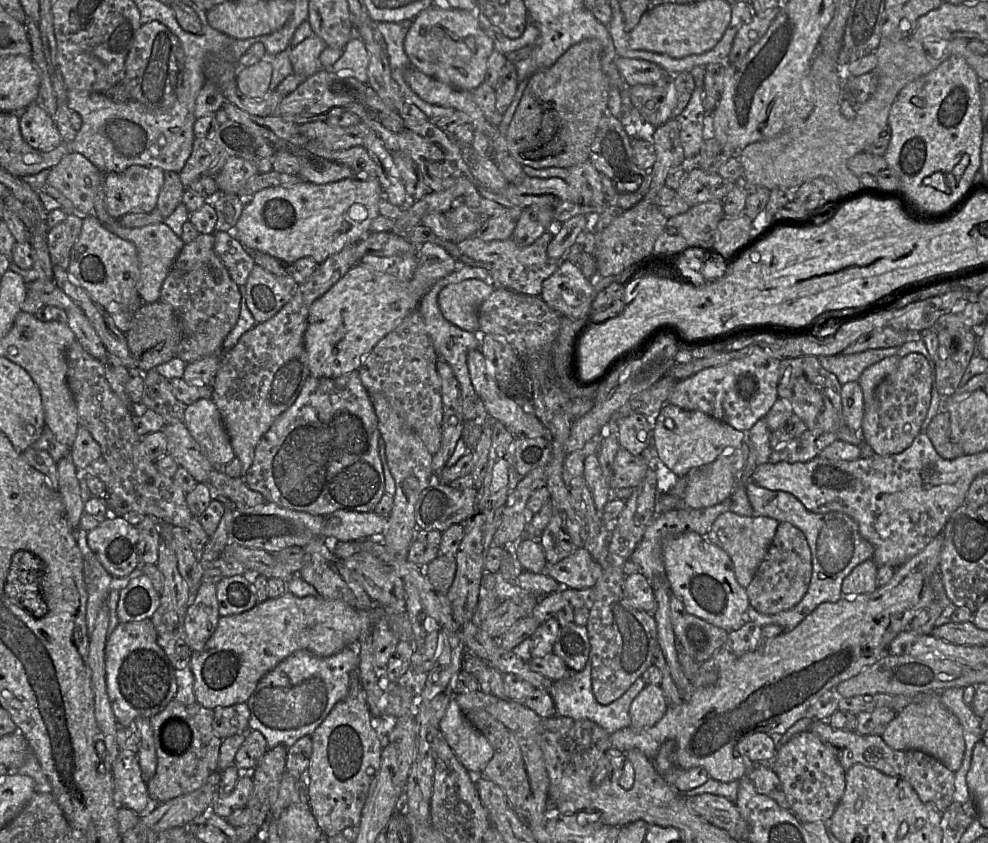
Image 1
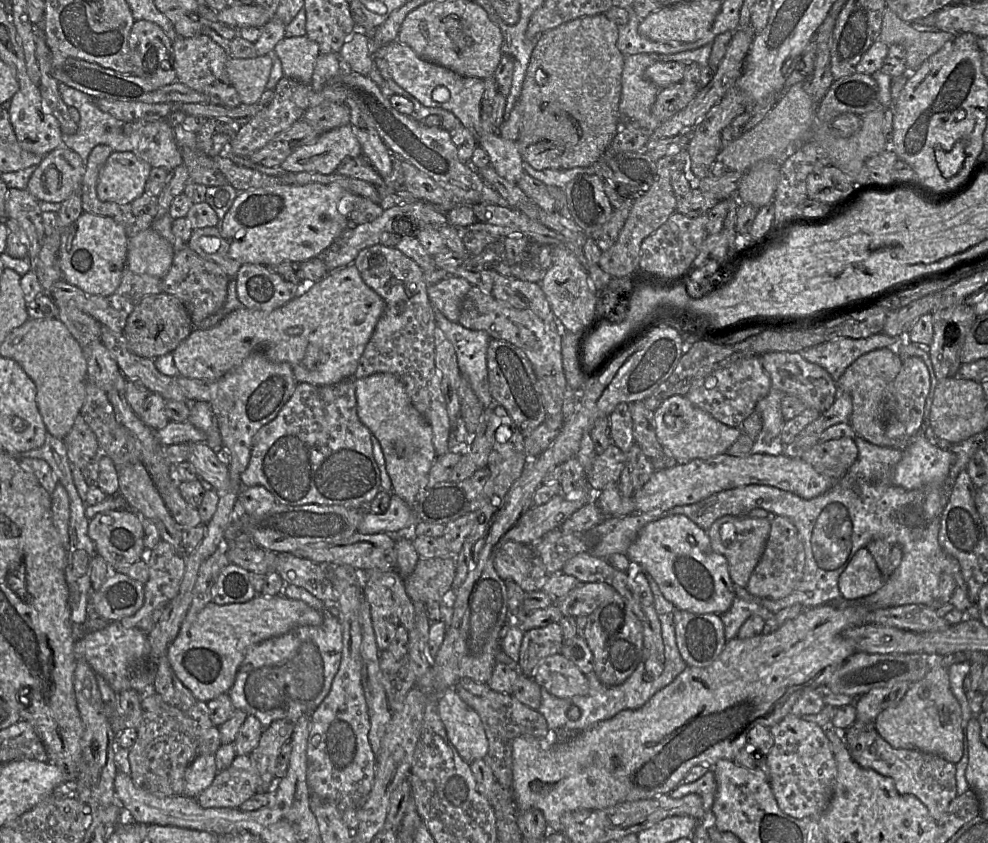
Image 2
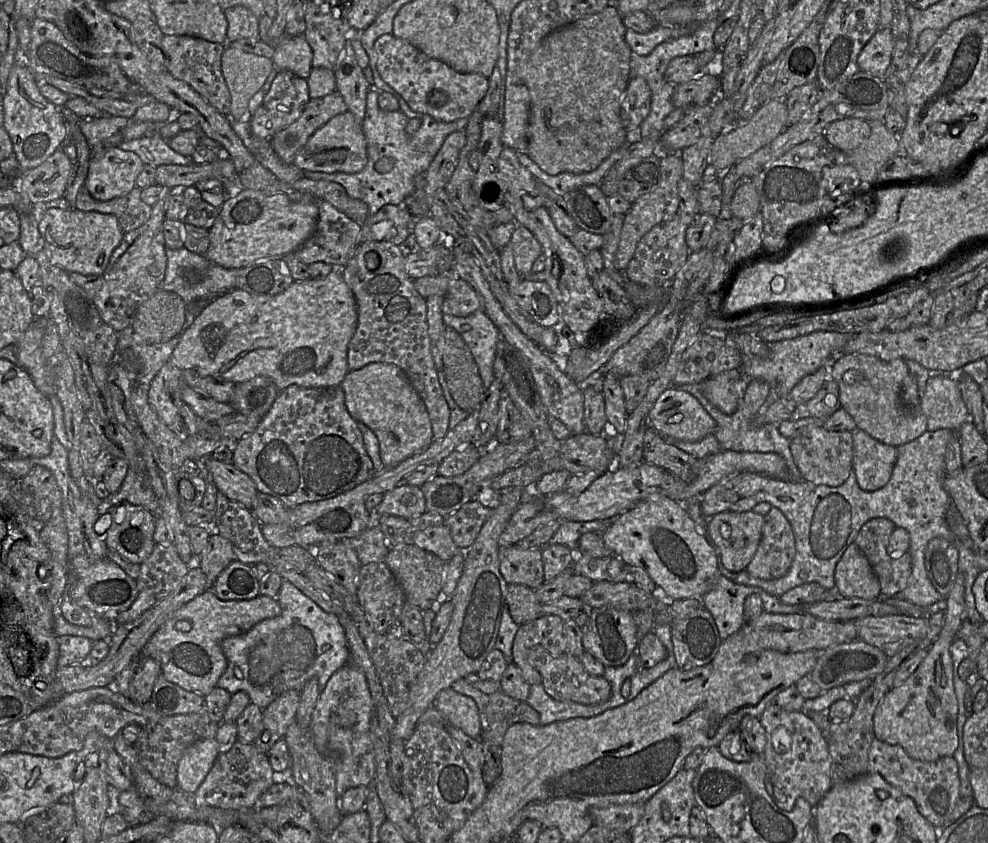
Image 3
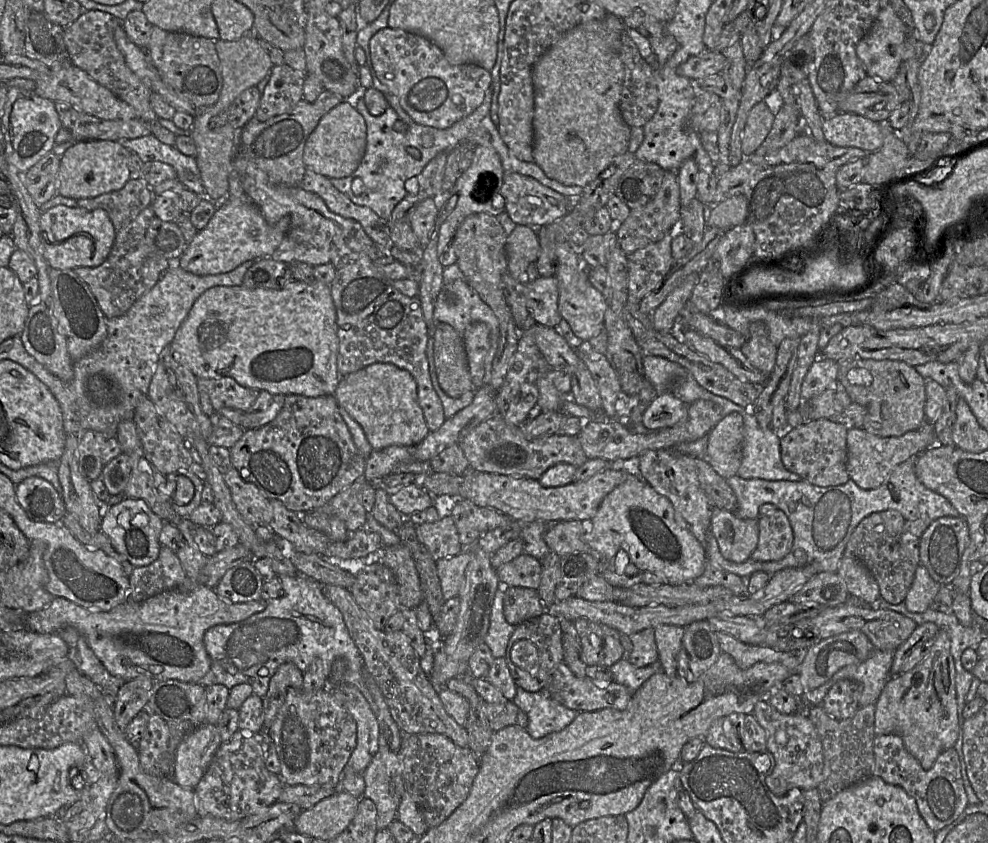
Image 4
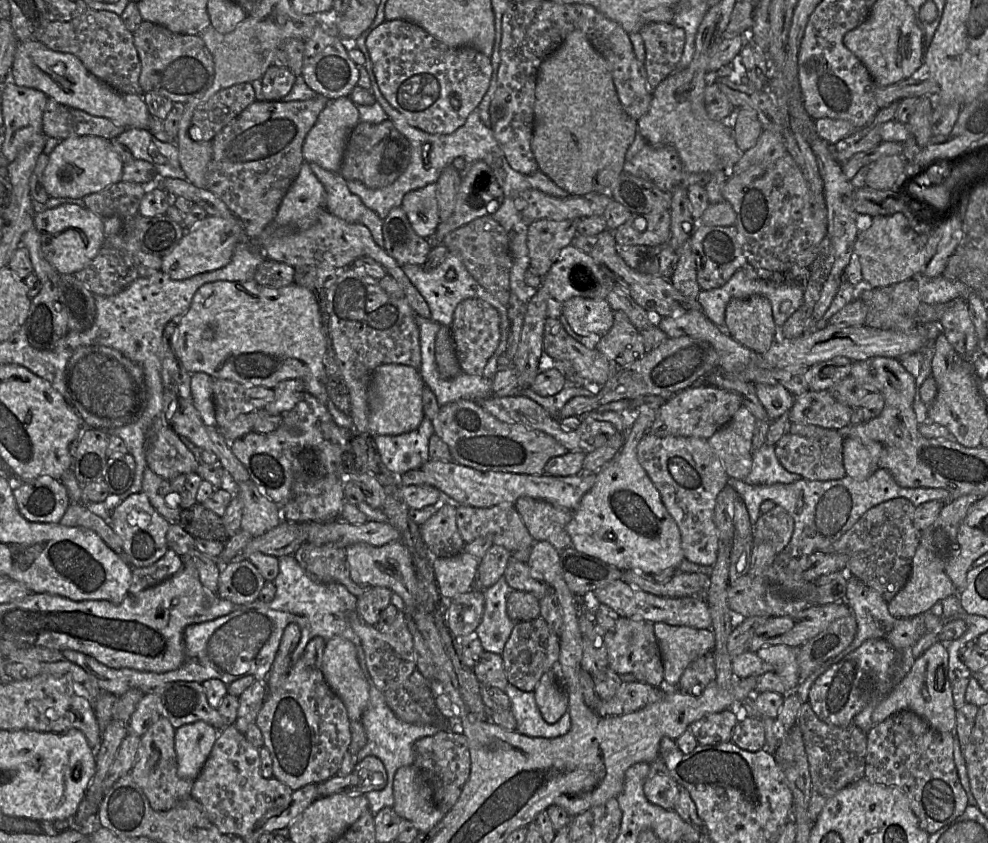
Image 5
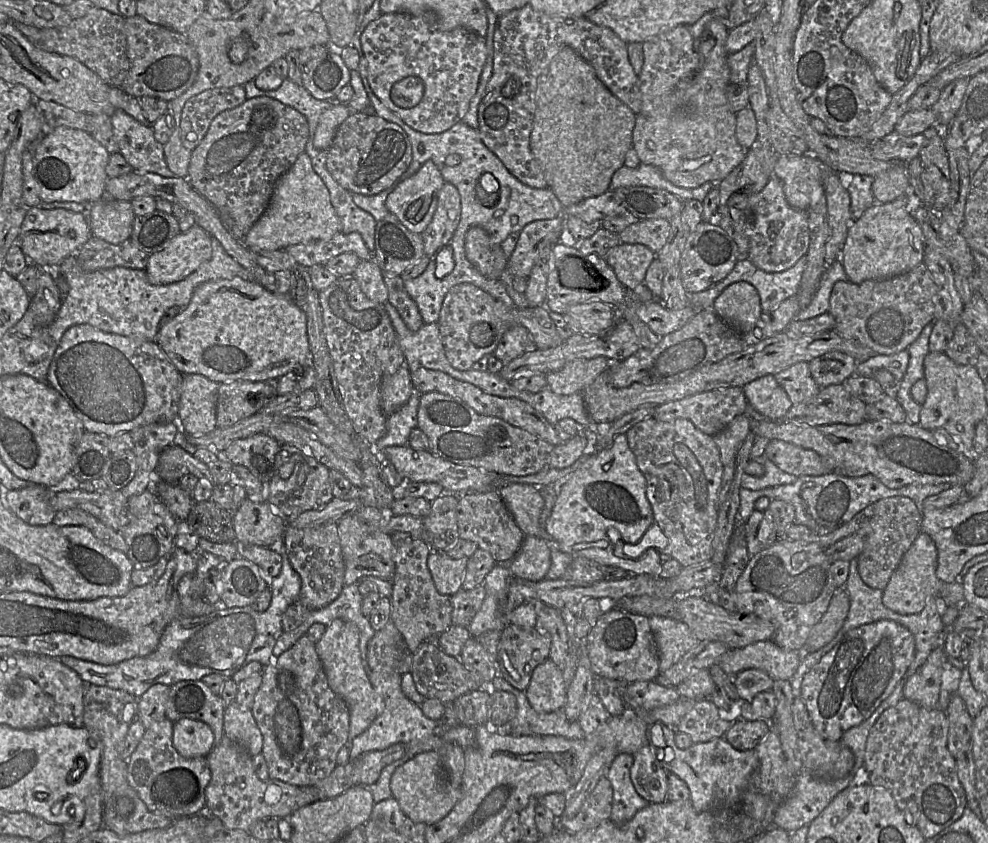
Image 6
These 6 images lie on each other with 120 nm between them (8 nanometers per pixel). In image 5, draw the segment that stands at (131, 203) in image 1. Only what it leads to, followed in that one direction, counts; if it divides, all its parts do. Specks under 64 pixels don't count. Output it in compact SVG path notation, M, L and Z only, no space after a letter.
M80 136L61 140L48 155L43 185L53 198L84 198L122 181L124 163L111 142L98 136Z

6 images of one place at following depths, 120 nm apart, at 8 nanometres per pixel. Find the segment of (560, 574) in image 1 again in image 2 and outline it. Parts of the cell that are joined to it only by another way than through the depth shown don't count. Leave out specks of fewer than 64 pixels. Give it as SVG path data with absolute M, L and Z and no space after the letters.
M580 552L569 559L562 567L562 573L575 577L580 584L603 582L611 578L614 567L606 559L589 552Z

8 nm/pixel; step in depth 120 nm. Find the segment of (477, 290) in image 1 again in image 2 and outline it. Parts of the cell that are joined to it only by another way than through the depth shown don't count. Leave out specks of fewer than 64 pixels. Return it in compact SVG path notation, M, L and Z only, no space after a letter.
M447 277L427 286L431 305L449 321L458 322L463 299L472 285L461 277Z

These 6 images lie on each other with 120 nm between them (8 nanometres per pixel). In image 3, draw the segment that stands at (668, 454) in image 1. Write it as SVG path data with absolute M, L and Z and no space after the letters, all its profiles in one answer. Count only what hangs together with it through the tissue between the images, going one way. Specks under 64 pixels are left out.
M669 387L648 414L649 424L661 436L696 442L715 429L714 419L690 393Z

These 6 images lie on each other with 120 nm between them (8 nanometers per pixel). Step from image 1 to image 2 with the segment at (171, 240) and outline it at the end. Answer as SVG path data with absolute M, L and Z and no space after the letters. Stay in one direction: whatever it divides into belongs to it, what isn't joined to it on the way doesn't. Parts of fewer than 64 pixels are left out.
M150 227L128 238L127 266L135 274L163 279L175 253L172 244Z

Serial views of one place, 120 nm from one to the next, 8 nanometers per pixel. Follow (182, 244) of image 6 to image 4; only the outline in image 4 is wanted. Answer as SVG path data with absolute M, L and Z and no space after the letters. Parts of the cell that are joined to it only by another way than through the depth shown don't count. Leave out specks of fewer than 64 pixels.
M229 200L224 205L215 201L217 210L207 226L198 231L179 257L179 265L196 275L221 274L234 270L248 260L271 258L290 227L289 217L269 224L254 203Z

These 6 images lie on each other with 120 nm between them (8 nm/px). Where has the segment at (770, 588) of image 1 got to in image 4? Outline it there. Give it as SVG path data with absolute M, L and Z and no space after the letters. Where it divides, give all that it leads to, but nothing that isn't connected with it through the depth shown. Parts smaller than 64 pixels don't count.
M779 509L759 516L758 543L750 559L771 562L783 559L792 549L793 532L786 515Z

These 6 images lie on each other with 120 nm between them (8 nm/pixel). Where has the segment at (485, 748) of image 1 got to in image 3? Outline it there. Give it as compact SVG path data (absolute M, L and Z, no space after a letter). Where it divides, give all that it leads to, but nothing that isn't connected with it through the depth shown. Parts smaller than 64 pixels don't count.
M447 688L436 696L434 707L448 724L457 727L475 740L481 739L479 712L473 699Z

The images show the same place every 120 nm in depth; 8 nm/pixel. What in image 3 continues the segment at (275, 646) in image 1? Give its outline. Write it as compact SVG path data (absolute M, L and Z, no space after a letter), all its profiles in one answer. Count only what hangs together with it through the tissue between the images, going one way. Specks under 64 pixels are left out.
M207 589L173 613L148 640L141 656L154 658L168 681L206 696L217 686L227 668L222 640L243 634L259 622L280 613L281 606L276 597L258 595L248 600L221 600L212 589Z

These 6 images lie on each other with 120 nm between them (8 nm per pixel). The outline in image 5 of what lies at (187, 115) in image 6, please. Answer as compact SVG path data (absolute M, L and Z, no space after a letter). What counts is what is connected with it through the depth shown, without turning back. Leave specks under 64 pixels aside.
M249 82L218 91L193 112L189 137L195 142L212 141L219 131L254 101L255 92Z

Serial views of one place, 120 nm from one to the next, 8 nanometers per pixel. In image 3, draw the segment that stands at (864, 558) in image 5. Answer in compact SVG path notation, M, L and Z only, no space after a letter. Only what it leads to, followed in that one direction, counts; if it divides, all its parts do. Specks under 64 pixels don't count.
M873 518L861 527L853 542L873 569L880 592L891 598L907 587L912 573L909 551L898 558L892 558L887 553L890 536L895 528L895 524L887 518Z

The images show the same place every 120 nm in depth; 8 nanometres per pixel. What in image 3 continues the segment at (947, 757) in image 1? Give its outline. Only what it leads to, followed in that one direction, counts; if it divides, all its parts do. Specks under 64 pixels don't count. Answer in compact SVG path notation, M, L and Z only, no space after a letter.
M957 573L948 596L944 625L928 655L916 671L899 687L884 695L873 716L874 737L901 746L908 756L920 761L935 761L953 756L958 747L958 702L953 681L953 660L950 646L966 619L964 575Z

